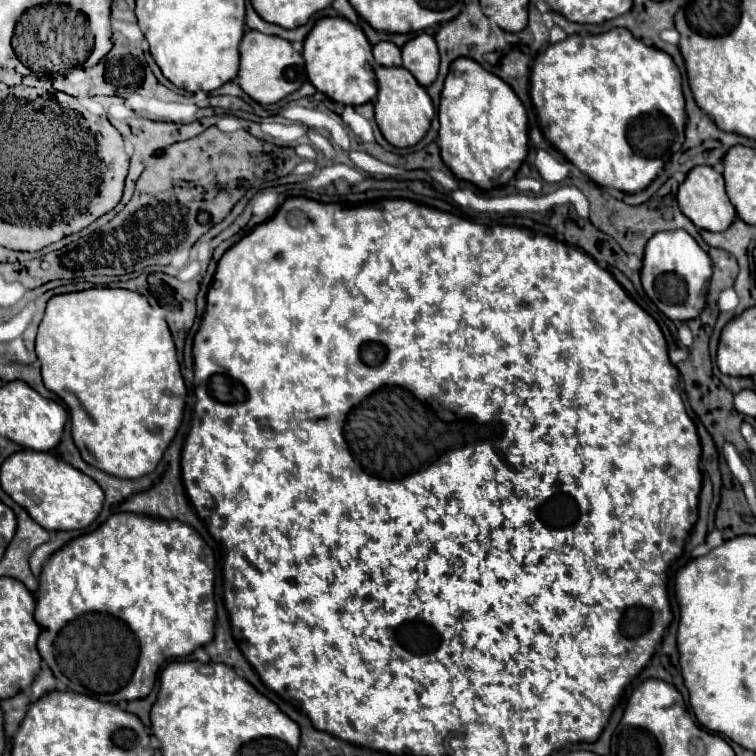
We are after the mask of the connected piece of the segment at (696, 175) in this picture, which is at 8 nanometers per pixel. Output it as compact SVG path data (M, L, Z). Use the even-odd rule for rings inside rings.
M699 166L693 168L685 182L679 186L677 192L677 202L679 202L679 210L699 228L699 230L711 230L711 232L721 232L725 228L729 228L729 224L733 222L733 218L737 216L727 190L725 190L725 180L723 174L719 174L715 168L707 168L707 166Z

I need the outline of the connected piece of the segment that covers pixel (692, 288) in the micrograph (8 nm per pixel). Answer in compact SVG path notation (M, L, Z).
M685 230L657 232L645 246L641 284L653 304L671 320L695 320L705 308L705 286L711 280L711 258Z

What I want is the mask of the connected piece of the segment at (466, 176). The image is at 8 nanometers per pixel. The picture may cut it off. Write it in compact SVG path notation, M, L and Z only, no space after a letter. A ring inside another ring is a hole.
M461 56L451 64L449 74L445 78L445 86L441 92L441 104L439 104L439 148L441 158L445 166L461 180L471 182L479 186L481 190L489 190L495 186L501 186L509 182L515 172L519 170L529 150L528 117L525 108L513 88L499 80L499 76L487 72L481 64L475 64L475 60Z

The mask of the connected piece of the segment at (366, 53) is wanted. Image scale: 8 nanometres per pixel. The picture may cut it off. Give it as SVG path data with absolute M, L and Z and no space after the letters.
M327 16L317 20L313 30L305 38L303 48L305 70L311 84L327 94L331 100L339 104L359 106L371 102L377 94L377 80L373 72L373 54L371 44L363 30L351 24L347 18L341 16Z

